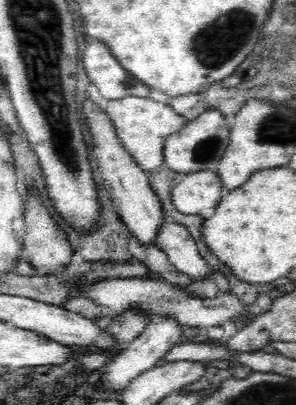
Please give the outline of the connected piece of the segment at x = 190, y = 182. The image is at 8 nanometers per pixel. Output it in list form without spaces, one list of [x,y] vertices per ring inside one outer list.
[[[197,171],[186,173],[185,178],[174,185],[170,199],[179,212],[207,219],[215,214],[223,190],[225,188],[216,171]]]

